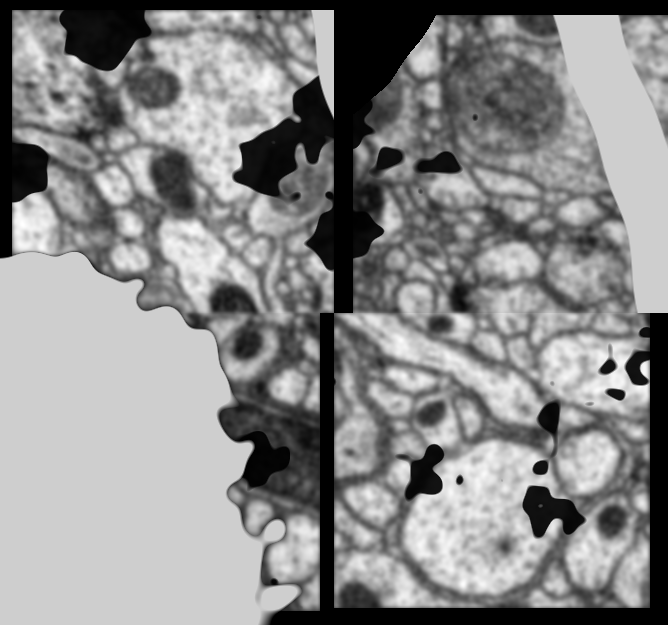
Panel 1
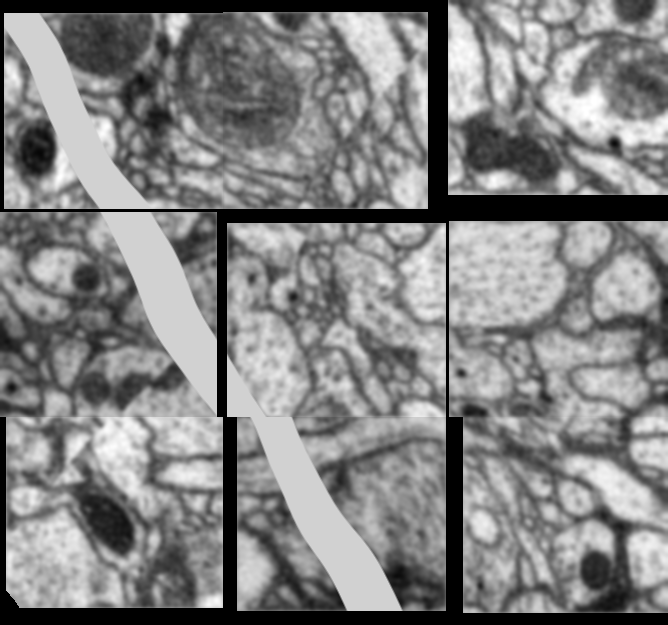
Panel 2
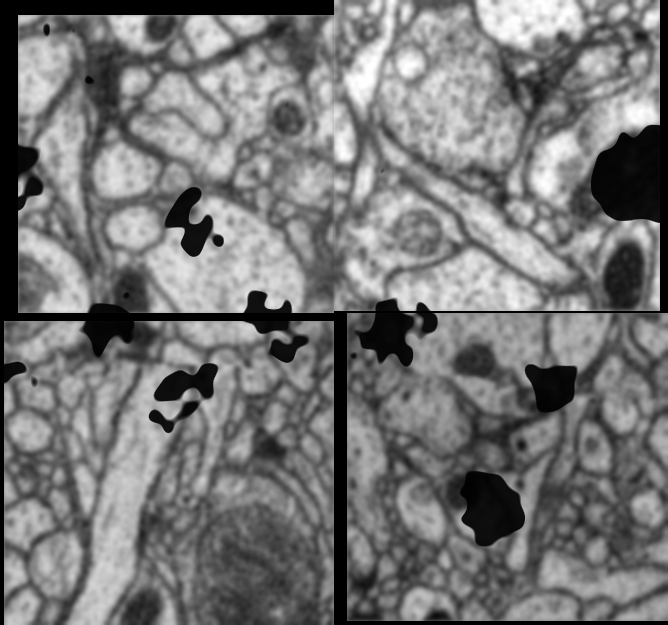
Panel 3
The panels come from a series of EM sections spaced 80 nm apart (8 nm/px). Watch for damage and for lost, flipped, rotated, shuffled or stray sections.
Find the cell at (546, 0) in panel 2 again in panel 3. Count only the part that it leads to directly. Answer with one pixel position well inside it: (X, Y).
(33, 394)

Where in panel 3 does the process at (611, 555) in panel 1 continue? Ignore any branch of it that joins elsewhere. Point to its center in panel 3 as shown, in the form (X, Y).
(119, 171)

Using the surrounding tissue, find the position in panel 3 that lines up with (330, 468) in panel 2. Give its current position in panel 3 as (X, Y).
(471, 187)

